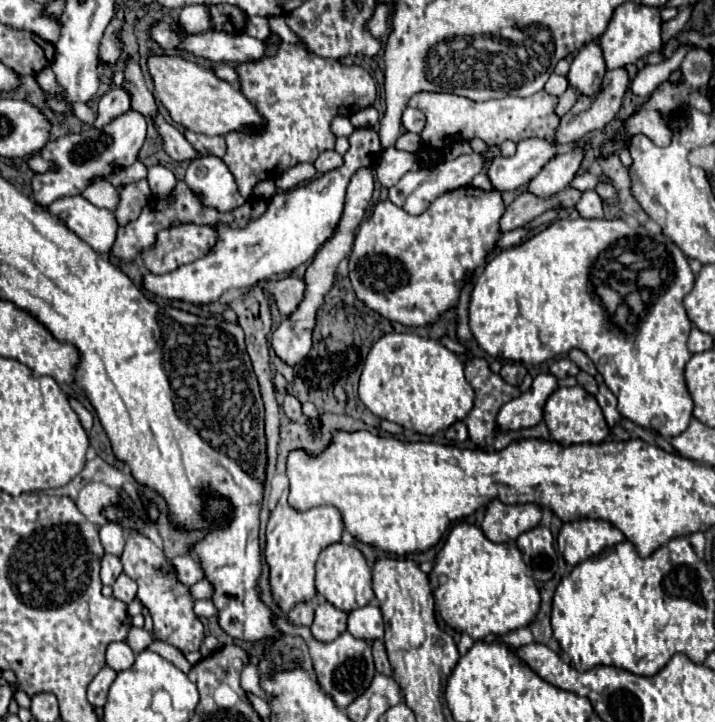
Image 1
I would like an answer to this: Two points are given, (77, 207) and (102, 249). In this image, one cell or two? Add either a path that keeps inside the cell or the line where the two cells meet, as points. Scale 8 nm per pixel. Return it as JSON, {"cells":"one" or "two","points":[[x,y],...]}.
{"cells":"one","points":[[102,240]]}

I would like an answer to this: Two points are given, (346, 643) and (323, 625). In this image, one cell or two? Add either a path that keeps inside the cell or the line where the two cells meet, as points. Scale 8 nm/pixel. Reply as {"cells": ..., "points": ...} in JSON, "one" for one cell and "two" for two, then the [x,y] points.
{"cells":"two","points":[[310,627],[312,636],[314,636],[316,640],[321,641],[335,640],[338,636],[340,636],[340,634],[343,634],[345,631],[347,631]]}

